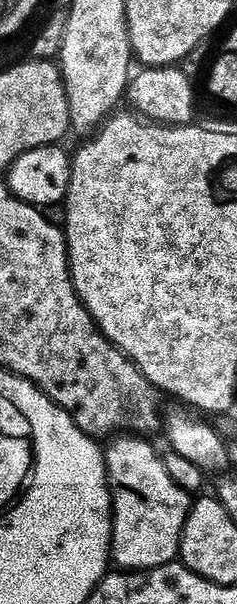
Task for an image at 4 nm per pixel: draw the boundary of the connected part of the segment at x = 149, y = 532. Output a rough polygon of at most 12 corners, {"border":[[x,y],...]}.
{"border":[[140,435],[104,453],[111,560],[177,560],[193,498]]}

